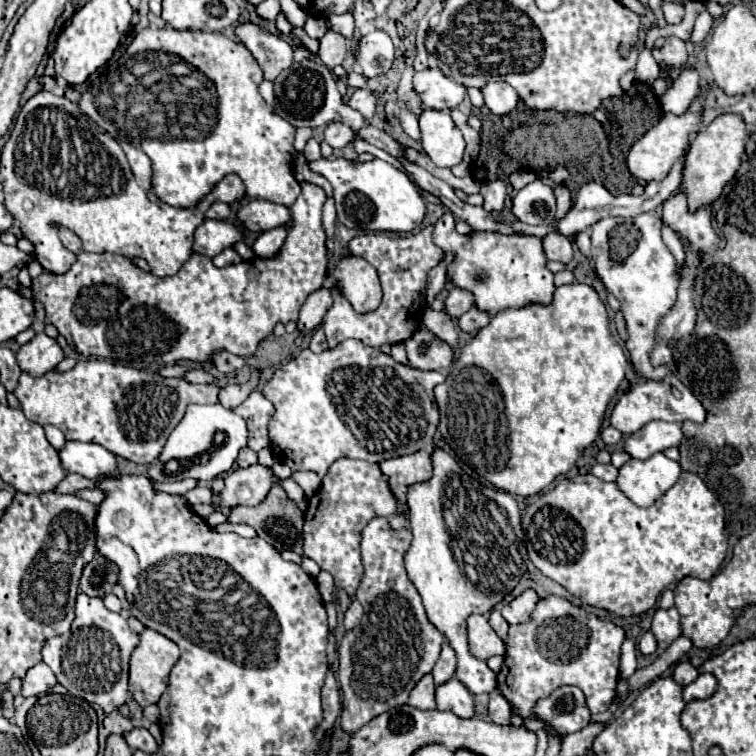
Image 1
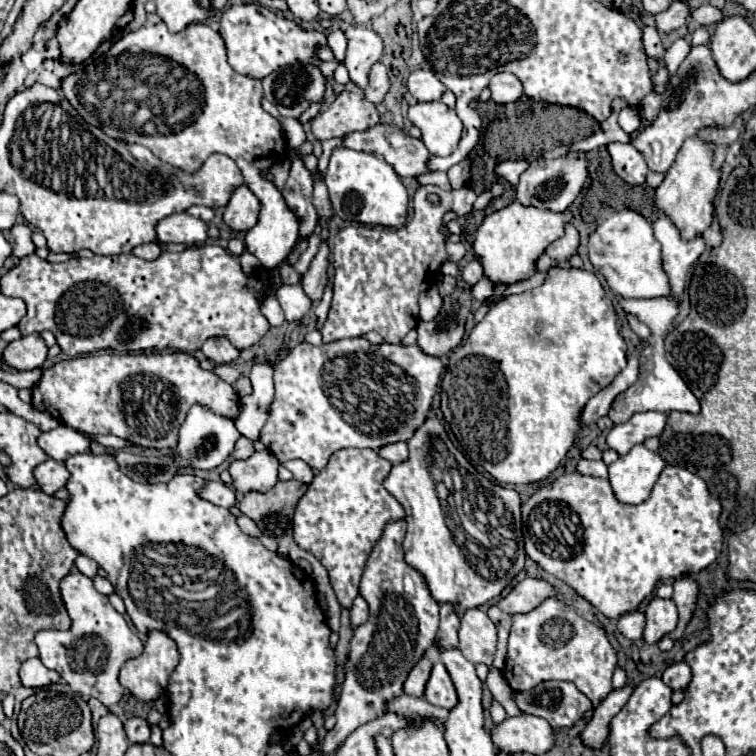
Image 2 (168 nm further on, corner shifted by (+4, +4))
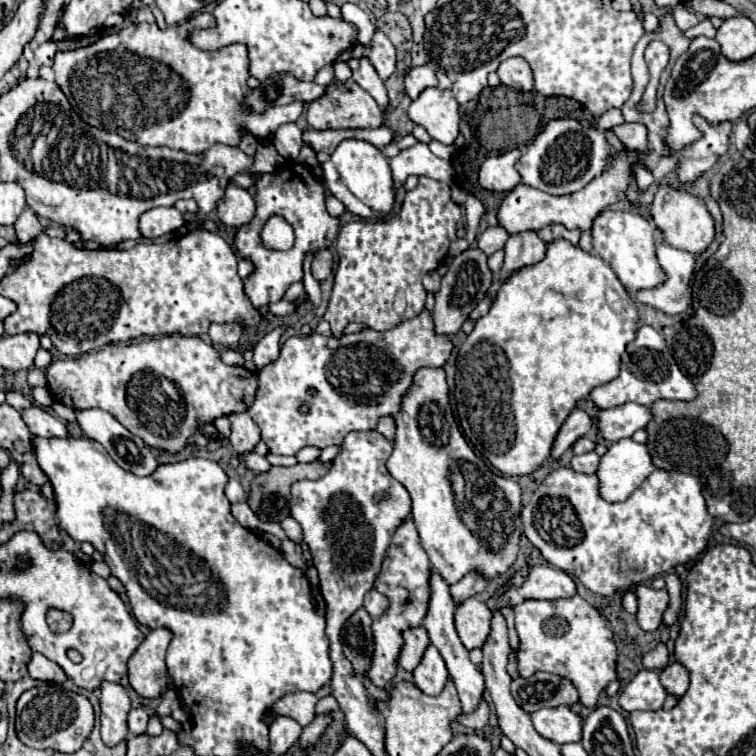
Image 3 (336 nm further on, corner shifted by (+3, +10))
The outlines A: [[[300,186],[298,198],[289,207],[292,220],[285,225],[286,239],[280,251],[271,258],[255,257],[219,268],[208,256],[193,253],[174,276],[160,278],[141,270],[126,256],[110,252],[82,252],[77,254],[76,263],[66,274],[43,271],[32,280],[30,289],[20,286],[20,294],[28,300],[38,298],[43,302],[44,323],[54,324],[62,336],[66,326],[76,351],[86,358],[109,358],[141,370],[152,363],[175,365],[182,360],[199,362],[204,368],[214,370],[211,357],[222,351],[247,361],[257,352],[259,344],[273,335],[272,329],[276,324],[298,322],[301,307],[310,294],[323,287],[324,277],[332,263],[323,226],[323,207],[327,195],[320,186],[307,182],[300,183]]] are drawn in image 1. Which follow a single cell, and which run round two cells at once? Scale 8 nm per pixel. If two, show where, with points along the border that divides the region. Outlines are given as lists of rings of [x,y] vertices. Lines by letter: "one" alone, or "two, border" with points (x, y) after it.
A: one

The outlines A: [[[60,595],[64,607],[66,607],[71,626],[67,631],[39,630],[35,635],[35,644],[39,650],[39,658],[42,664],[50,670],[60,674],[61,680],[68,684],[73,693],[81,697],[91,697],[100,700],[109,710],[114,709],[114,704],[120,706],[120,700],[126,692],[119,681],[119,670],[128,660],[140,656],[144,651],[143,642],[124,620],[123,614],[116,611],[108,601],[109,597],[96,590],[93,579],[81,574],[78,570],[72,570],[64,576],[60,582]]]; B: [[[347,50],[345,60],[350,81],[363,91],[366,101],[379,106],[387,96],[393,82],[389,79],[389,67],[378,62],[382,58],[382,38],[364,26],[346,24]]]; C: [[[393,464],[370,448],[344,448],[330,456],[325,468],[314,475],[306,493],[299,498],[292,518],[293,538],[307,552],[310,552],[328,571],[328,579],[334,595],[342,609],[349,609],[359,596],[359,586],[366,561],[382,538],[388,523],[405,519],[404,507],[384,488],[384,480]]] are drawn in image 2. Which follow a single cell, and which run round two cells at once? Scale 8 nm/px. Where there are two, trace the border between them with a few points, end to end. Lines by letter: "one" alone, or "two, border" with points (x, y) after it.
A: one
B: two, border (377, 62), (371, 67), (368, 75), (368, 84), (363, 90)
C: one

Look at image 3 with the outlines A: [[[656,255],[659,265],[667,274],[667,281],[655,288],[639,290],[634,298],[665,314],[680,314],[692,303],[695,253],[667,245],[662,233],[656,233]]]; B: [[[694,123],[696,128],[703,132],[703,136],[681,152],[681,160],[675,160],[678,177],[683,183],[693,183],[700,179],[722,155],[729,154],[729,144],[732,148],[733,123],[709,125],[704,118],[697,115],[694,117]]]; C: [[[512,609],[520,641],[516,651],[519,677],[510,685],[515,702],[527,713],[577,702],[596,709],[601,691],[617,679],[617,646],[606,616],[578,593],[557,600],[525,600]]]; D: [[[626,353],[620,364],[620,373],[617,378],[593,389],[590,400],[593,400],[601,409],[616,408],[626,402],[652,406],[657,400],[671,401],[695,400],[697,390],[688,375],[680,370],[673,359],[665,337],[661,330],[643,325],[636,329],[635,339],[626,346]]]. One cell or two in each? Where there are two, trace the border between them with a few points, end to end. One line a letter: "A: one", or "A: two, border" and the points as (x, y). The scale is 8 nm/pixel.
A: one
B: one
C: two, border (519, 677), (529, 677), (539, 670), (562, 675), (575, 686), (580, 701)
D: one

